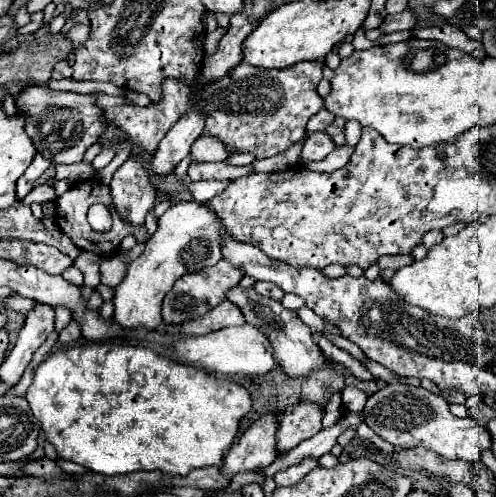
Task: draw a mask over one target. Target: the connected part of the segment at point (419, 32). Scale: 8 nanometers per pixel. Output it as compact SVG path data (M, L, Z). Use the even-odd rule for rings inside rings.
M440 25L440 27L416 27L412 29L412 37L416 39L436 39L446 43L448 47L456 47L464 53L472 53L478 47L478 41L470 39L466 33L462 33L454 25Z

